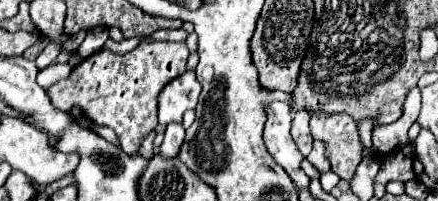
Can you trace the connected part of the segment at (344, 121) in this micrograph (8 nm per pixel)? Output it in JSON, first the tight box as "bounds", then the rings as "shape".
{"bounds":[311,114,361,180],"shape":[[[311,114],[311,136],[325,140],[331,156],[331,168],[337,176],[351,180],[361,162],[361,138],[357,122],[345,114]]]}

